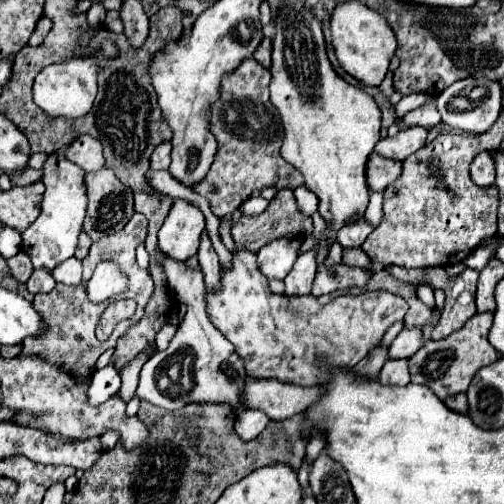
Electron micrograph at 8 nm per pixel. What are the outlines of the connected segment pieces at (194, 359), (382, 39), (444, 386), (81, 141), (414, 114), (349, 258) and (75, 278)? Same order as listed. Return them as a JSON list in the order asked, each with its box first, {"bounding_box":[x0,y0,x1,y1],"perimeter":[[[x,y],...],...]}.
[{"bounding_box":[135,257,247,411],"perimeter":[[[161,257],[161,263],[165,265],[165,275],[169,277],[169,289],[173,289],[177,301],[187,305],[187,313],[175,337],[169,341],[169,347],[153,353],[153,357],[143,365],[135,395],[169,411],[181,409],[189,403],[227,403],[235,411],[241,409],[239,393],[241,385],[245,385],[247,373],[241,357],[237,357],[233,349],[233,343],[213,327],[205,313],[203,271],[177,265],[177,261],[169,261],[169,257]]]},{"bounding_box":[331,1,397,87],"perimeter":[[[347,1],[335,7],[331,15],[331,31],[333,31],[335,55],[341,67],[363,85],[379,87],[389,71],[391,57],[395,55],[397,49],[397,39],[387,19],[377,11],[369,9],[367,5],[363,5],[361,1]]]},{"bounding_box":[409,313,499,401],"perimeter":[[[477,313],[473,315],[463,329],[459,329],[457,333],[449,335],[447,339],[441,341],[427,341],[411,359],[409,359],[409,369],[411,369],[411,383],[419,383],[419,385],[427,385],[435,391],[435,395],[443,401],[449,395],[457,395],[457,393],[465,393],[471,379],[475,377],[475,373],[497,361],[499,353],[491,347],[491,343],[487,341],[489,329],[493,323],[493,313]]]},{"bounding_box":[65,135,105,173],"perimeter":[[[79,135],[79,137],[67,147],[65,157],[67,157],[69,161],[73,161],[75,165],[79,165],[85,173],[99,171],[99,169],[105,165],[101,141],[97,141],[95,137],[89,137],[89,135]]]},{"bounding_box":[403,99,441,129],"perimeter":[[[433,99],[427,101],[427,103],[423,103],[421,107],[409,111],[409,113],[403,117],[405,127],[425,127],[425,129],[431,129],[431,127],[437,125],[439,121],[441,121],[441,117],[439,117],[439,111],[437,111]]]},{"bounding_box":[343,247,371,267],"perimeter":[[[359,247],[351,249],[349,253],[343,253],[343,261],[345,261],[345,265],[353,265],[353,267],[369,267],[371,265],[369,257]]]},{"bounding_box":[53,257,81,285],"perimeter":[[[71,257],[69,261],[63,261],[57,269],[53,269],[53,279],[63,285],[79,285],[81,283],[81,261]]]}]

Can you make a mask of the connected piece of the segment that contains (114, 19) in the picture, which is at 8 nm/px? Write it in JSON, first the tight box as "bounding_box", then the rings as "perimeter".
{"bounding_box":[103,11,123,33],"perimeter":[[[109,11],[107,17],[105,17],[103,27],[109,29],[109,31],[115,31],[115,33],[123,31],[123,25],[121,25],[121,19],[119,19],[119,13],[117,13],[117,11]]]}

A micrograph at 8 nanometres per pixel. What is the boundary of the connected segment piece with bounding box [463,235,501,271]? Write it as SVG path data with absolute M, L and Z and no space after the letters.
M495 235L493 243L491 243L489 247L477 247L477 249L463 261L463 265L465 265L465 267L471 267L471 269L475 269L475 271L481 271L481 269L489 263L491 253L493 253L493 249L499 245L499 241L501 241L501 237Z

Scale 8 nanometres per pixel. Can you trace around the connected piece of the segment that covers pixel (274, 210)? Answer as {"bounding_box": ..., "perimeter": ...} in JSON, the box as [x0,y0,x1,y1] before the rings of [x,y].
{"bounding_box":[231,189,313,251],"perimeter":[[[281,189],[277,193],[277,197],[269,203],[269,207],[261,213],[261,215],[241,215],[241,219],[233,225],[231,228],[231,235],[233,241],[237,245],[247,245],[249,249],[253,251],[259,251],[263,245],[267,245],[269,241],[281,237],[281,235],[297,235],[297,237],[307,237],[311,235],[313,231],[313,223],[311,223],[311,217],[303,215],[299,209],[297,209],[297,201],[295,201],[295,195],[291,189]]]}

